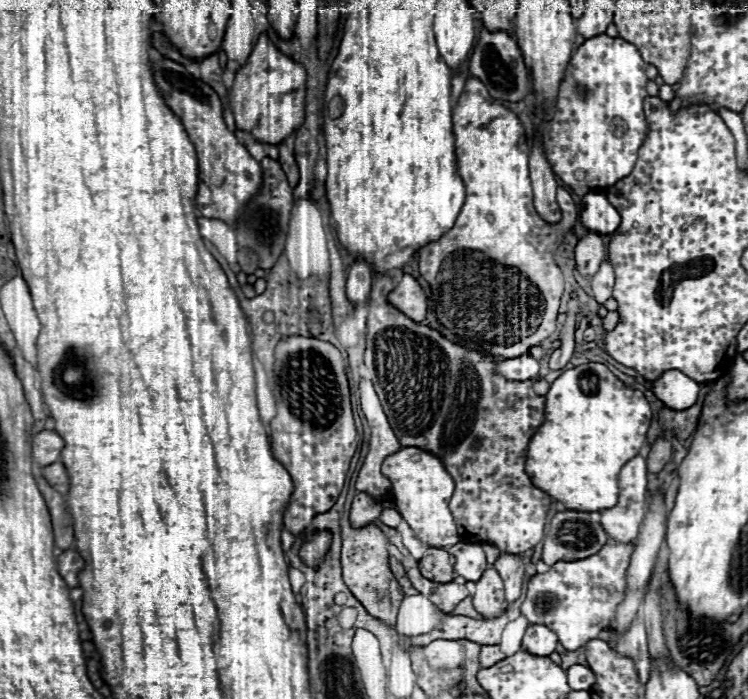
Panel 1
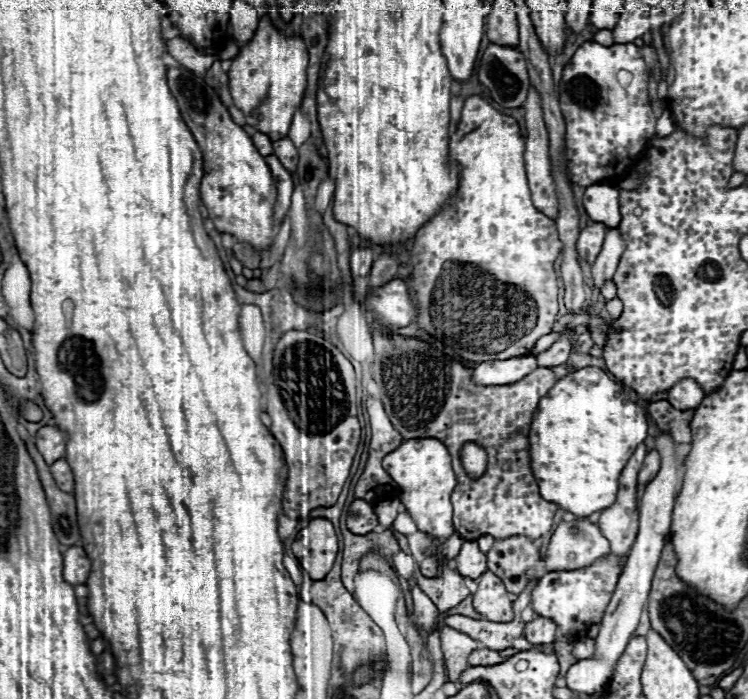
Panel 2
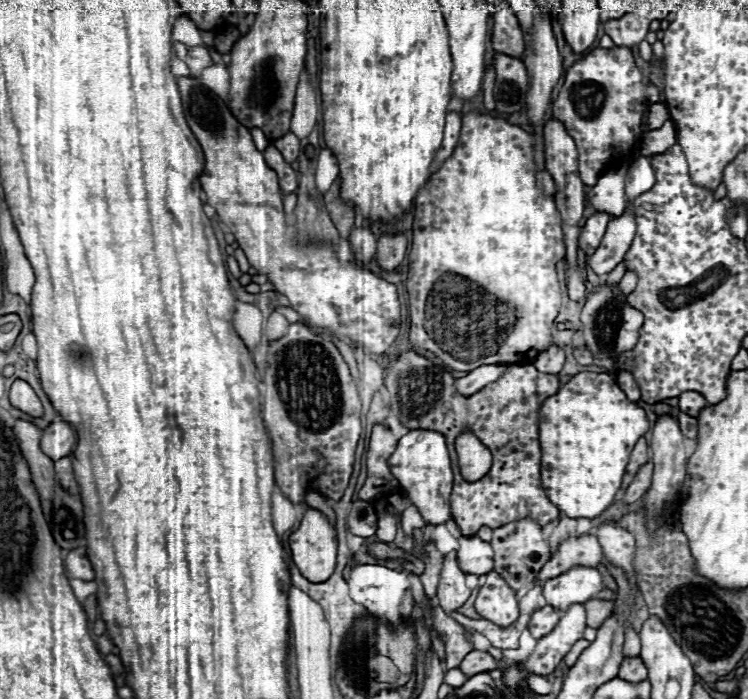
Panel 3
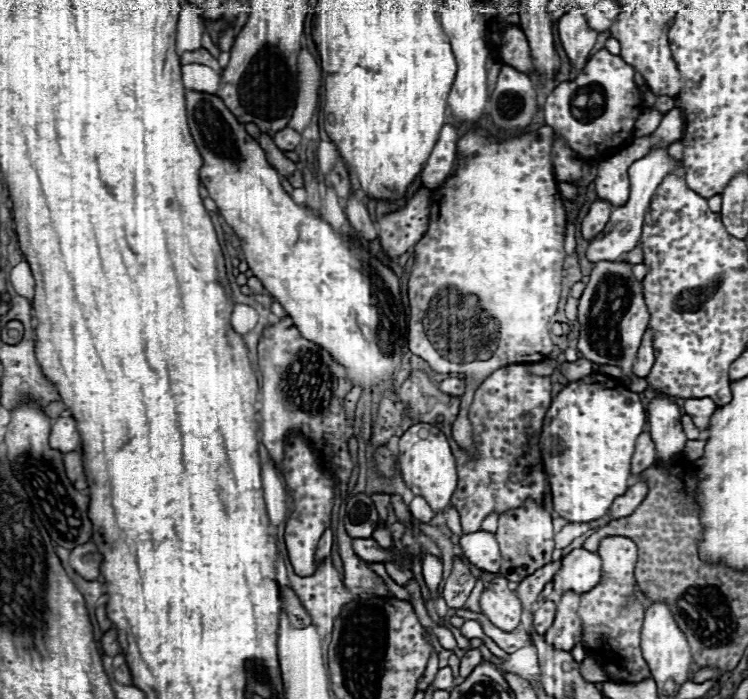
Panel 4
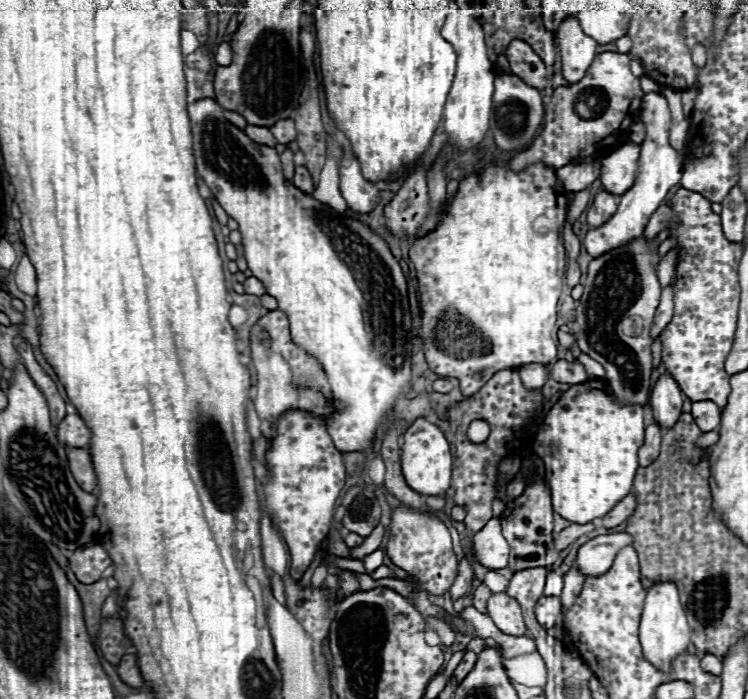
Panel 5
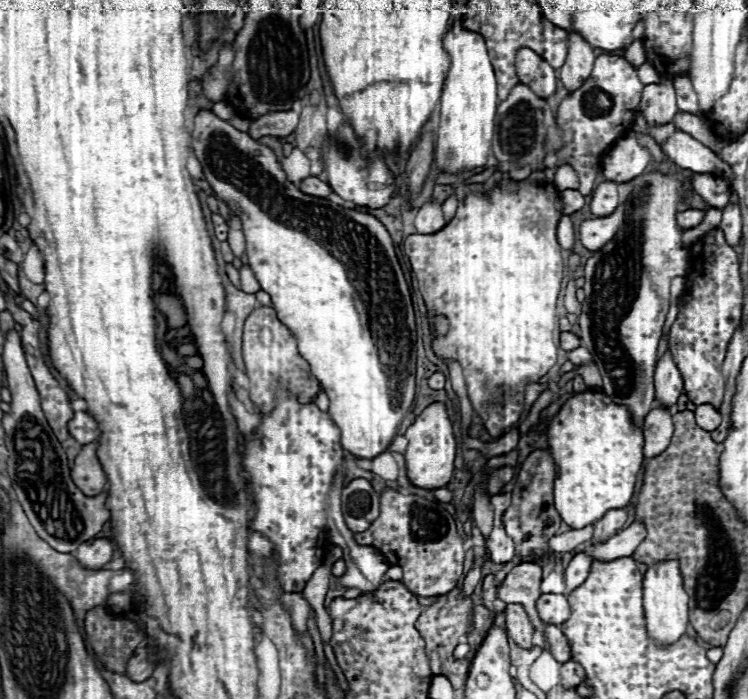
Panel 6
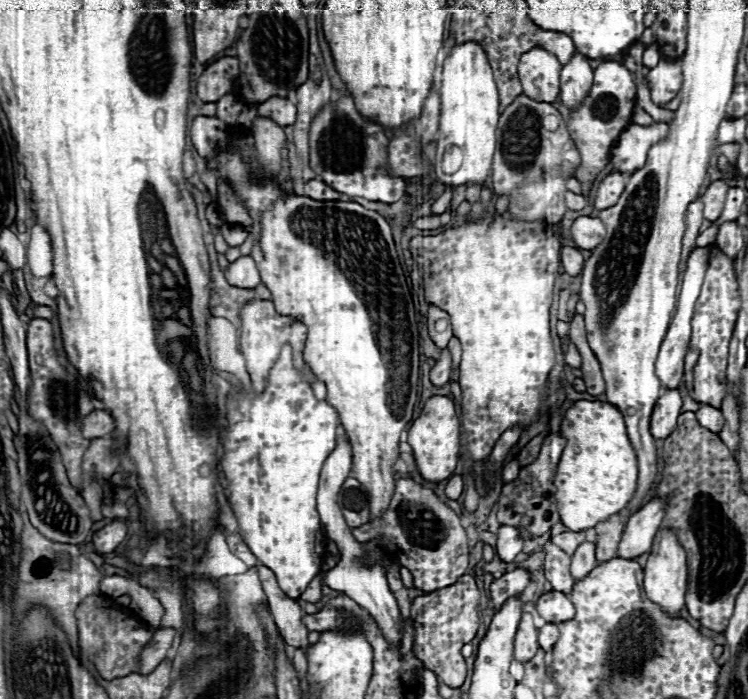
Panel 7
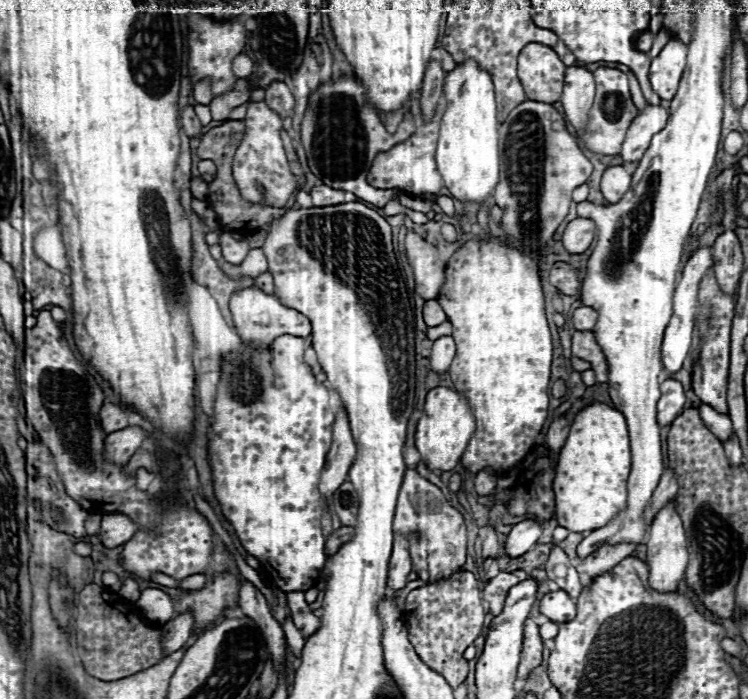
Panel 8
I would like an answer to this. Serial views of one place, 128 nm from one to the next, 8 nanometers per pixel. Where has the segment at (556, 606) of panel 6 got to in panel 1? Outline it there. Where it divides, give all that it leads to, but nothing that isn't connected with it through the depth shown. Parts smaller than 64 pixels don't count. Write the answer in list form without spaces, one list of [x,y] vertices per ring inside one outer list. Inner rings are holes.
[[[532,624],[528,626],[526,634],[524,634],[524,640],[522,640],[522,648],[532,654],[532,656],[550,656],[554,652],[558,644],[558,638],[552,630],[548,630],[546,626],[540,626],[540,624]]]

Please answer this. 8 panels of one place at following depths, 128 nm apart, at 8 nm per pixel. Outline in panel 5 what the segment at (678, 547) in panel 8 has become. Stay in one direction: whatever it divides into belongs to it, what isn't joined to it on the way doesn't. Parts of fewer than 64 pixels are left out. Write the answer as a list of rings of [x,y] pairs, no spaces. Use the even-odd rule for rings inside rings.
[[[662,582],[662,584],[652,584],[644,610],[642,610],[642,622],[640,622],[640,644],[644,650],[644,658],[654,664],[658,670],[668,672],[670,662],[678,656],[688,652],[690,646],[690,628],[684,616],[684,610],[678,602],[678,590],[672,582]]]

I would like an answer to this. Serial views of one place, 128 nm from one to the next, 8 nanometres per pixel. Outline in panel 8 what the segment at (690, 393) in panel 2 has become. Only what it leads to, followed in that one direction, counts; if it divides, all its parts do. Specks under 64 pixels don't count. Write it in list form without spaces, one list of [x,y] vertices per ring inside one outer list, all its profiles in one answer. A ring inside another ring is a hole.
[[[702,404],[702,406],[698,408],[698,412],[700,412],[702,422],[706,424],[706,428],[708,428],[714,436],[718,436],[722,442],[730,438],[730,434],[732,434],[732,422],[730,422],[730,416],[728,416],[728,414],[720,414],[720,412],[716,412],[714,408],[710,408],[710,406],[706,406],[706,404]]]

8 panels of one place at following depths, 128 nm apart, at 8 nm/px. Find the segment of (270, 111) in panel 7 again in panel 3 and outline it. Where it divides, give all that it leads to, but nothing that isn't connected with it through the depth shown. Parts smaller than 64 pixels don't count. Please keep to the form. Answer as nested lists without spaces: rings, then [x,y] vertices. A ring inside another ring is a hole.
[[[286,134],[286,136],[282,136],[282,138],[278,138],[278,140],[274,140],[274,146],[282,152],[282,156],[284,156],[284,160],[286,162],[296,162],[296,158],[298,158],[298,148],[300,148],[300,140],[294,136],[294,134]]]

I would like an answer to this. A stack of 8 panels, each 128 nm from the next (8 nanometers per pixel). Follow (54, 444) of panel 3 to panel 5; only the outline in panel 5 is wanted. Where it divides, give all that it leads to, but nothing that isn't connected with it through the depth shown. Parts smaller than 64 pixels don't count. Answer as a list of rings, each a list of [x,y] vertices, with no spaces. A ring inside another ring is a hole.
[[[70,414],[66,416],[56,430],[56,438],[58,442],[70,446],[70,448],[84,448],[90,442],[92,432],[88,430],[88,426],[84,424],[84,420],[78,414]]]

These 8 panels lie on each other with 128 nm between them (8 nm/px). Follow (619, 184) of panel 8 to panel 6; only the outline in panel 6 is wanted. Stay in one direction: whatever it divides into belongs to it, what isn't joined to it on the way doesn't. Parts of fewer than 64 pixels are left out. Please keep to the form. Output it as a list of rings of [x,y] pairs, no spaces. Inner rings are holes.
[[[602,182],[594,194],[592,194],[592,202],[590,202],[590,212],[596,218],[608,216],[616,210],[616,206],[620,204],[618,198],[618,184],[616,182]]]

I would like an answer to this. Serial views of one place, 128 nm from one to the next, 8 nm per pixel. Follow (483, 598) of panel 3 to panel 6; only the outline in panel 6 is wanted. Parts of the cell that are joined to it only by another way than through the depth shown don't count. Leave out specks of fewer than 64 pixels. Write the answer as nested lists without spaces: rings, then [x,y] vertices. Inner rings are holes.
[[[506,604],[504,610],[504,618],[506,618],[506,634],[522,648],[530,648],[532,646],[532,634],[534,628],[524,612],[522,606],[518,604]]]

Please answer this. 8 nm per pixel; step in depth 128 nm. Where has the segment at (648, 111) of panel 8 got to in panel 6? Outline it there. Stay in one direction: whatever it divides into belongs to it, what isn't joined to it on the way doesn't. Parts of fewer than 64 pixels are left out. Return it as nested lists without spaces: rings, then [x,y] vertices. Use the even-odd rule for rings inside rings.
[[[634,132],[618,140],[602,160],[602,174],[610,182],[630,182],[646,170],[650,162],[648,148],[636,142]],[[676,132],[662,150],[676,162],[676,166],[692,170],[692,172],[712,172],[724,176],[728,182],[732,182],[732,168],[720,160],[708,146],[694,140],[686,132]]]

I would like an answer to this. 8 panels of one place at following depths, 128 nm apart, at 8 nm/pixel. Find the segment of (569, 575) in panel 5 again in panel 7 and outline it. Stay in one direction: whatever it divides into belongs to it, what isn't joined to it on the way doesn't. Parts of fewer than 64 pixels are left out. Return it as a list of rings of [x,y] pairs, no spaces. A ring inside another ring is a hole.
[[[584,542],[578,546],[578,550],[572,556],[570,576],[578,582],[586,578],[592,568],[594,568],[594,542]]]

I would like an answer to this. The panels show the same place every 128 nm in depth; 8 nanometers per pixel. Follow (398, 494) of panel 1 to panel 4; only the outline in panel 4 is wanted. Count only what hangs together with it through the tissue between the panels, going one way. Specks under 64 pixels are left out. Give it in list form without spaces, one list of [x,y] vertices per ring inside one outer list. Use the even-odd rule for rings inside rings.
[[[414,424],[400,438],[398,468],[404,484],[416,494],[422,496],[430,508],[438,514],[444,512],[450,504],[450,496],[456,490],[456,462],[450,452],[446,436],[432,424]]]

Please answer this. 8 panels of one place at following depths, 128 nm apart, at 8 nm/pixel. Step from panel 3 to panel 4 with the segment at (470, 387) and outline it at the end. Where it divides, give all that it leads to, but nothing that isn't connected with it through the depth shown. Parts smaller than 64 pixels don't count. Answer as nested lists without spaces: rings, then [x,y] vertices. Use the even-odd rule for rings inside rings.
[[[446,378],[440,388],[446,392],[446,394],[452,394],[452,396],[462,396],[466,392],[466,386],[468,386],[468,380],[466,378]]]

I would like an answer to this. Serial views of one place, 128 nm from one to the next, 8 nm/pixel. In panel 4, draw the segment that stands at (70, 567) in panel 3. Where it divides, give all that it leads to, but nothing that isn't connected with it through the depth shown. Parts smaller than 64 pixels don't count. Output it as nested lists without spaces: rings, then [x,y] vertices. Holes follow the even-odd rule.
[[[92,542],[76,546],[68,558],[70,566],[86,580],[96,580],[100,576],[100,560],[102,560],[102,556],[98,554],[98,550]]]

